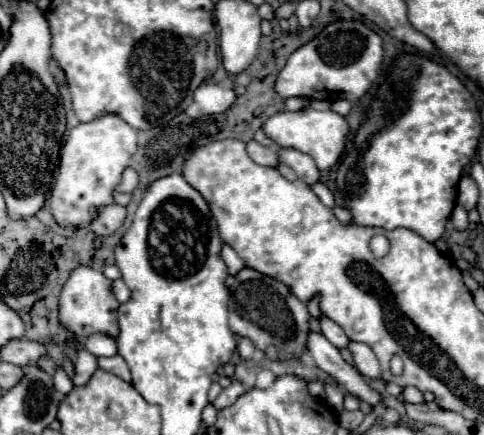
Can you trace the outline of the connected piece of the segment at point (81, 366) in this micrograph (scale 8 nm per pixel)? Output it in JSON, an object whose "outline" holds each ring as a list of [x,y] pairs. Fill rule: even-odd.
{"outline":[[[78,340],[78,362],[76,362],[74,378],[72,378],[74,386],[78,386],[80,382],[86,384],[96,370],[98,370],[98,360],[96,360],[96,356],[92,356],[90,352],[86,352],[86,348],[82,346],[82,342]]]}

